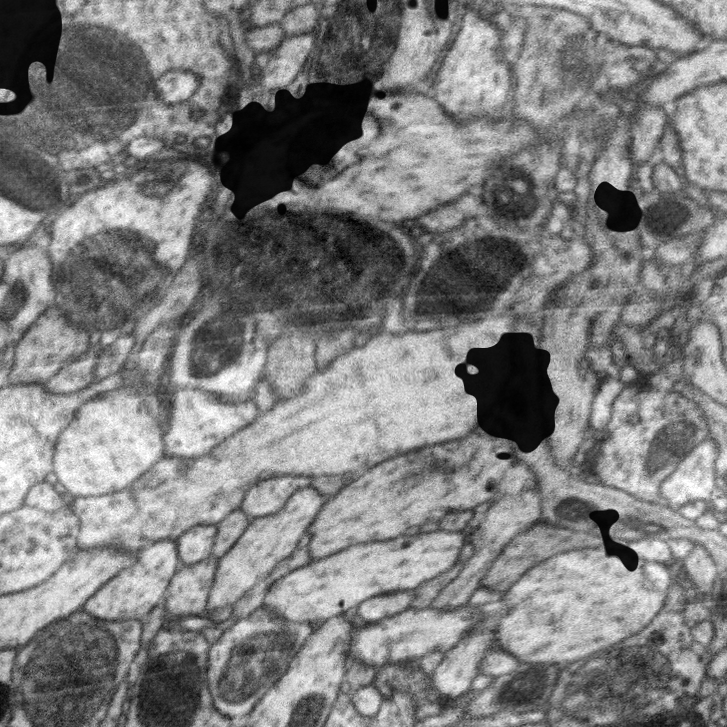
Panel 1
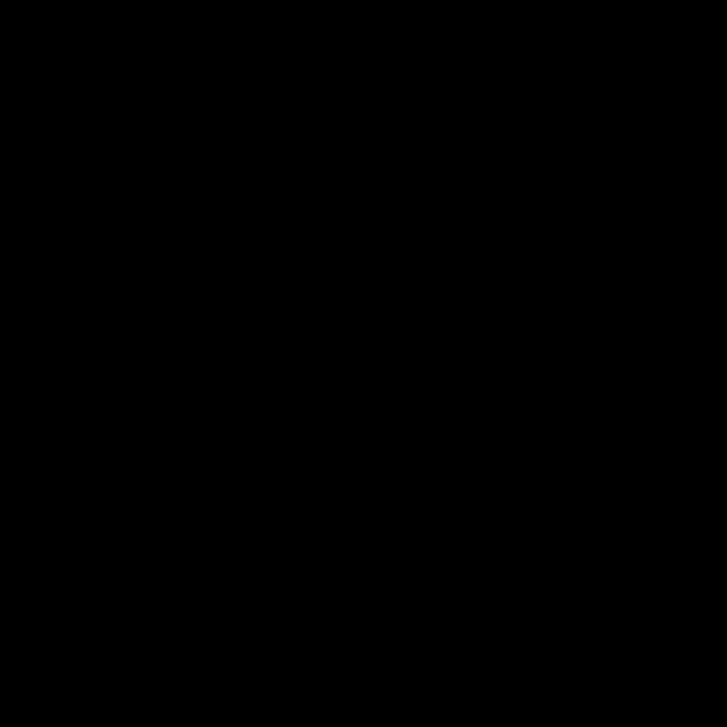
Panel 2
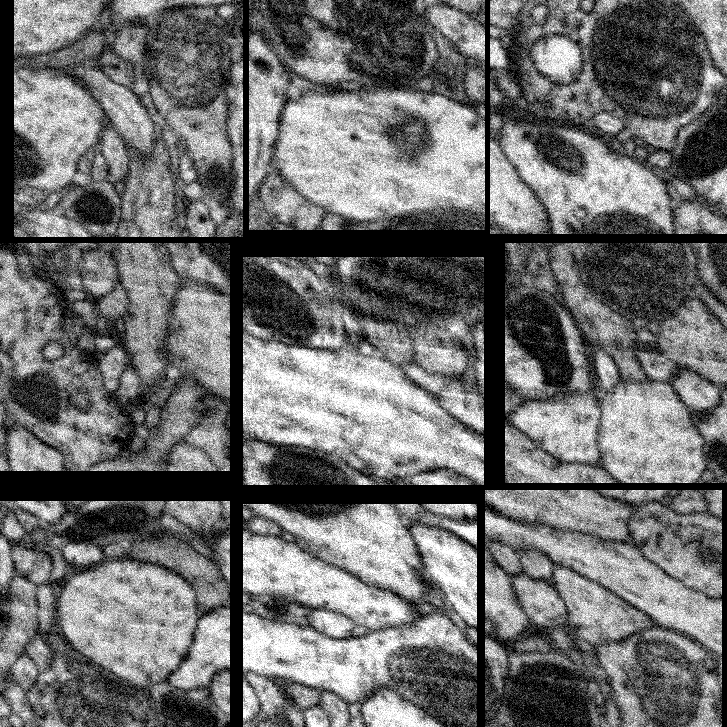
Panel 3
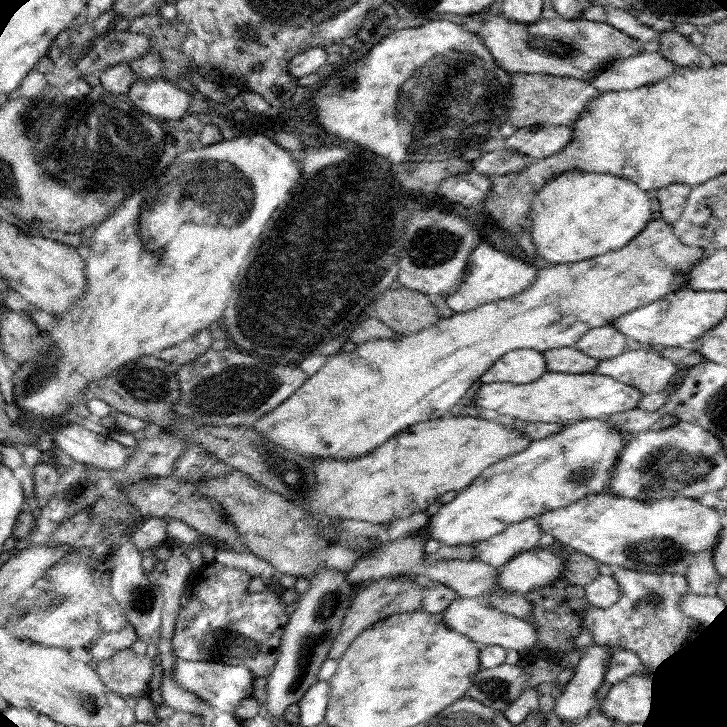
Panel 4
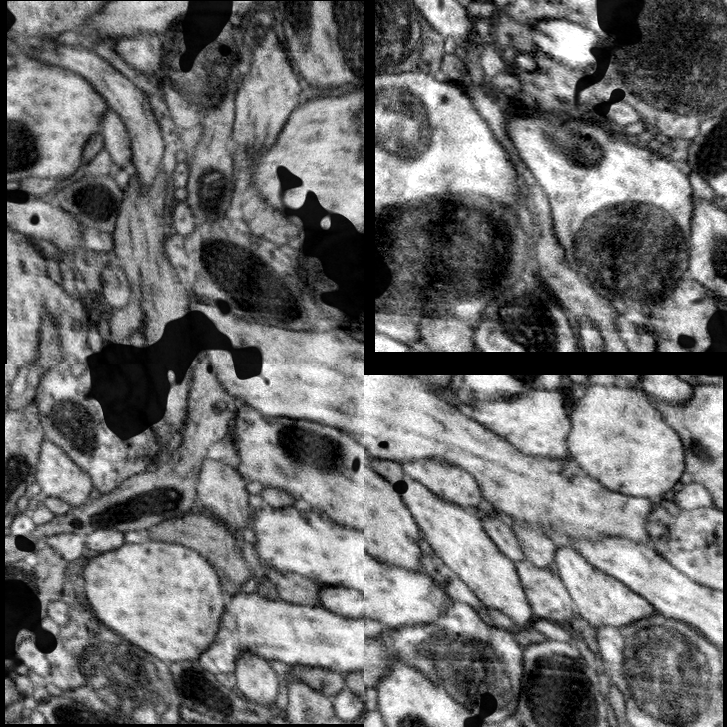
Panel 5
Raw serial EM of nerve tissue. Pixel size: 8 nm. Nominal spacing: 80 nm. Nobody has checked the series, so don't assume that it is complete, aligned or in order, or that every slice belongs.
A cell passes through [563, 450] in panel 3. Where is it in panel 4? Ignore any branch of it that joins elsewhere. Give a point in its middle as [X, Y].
[492, 274]

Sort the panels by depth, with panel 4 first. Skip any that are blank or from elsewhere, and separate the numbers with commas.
4, 1, 5, 3

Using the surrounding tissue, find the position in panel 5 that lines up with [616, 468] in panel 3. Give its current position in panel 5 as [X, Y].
[595, 469]

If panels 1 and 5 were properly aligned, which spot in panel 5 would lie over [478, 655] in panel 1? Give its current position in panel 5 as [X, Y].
[234, 653]

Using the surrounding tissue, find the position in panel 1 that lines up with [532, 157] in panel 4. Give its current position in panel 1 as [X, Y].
[98, 371]

